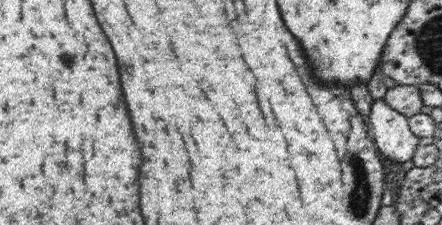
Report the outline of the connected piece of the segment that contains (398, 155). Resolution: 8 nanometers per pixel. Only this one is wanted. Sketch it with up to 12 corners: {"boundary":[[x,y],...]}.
{"boundary":[[382,98],[367,118],[379,154],[406,167],[420,145]]}

